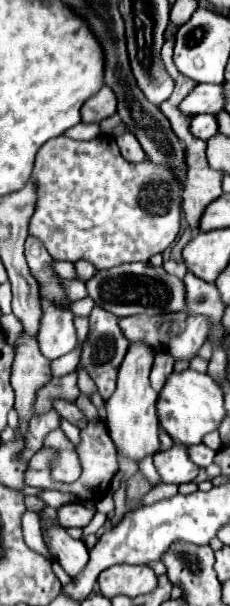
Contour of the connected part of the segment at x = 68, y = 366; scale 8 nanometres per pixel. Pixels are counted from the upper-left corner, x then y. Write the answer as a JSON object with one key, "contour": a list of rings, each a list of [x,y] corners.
{"contour":[[[72,350],[72,354],[66,354],[58,360],[52,362],[52,370],[54,370],[54,376],[64,376],[68,372],[74,372],[76,370],[76,364],[78,364],[78,358],[80,358],[80,350]]]}

